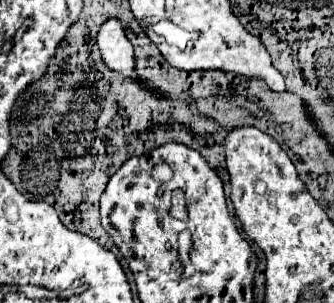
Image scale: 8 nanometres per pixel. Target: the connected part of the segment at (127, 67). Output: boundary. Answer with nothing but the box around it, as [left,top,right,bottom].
[96,16,134,76]

